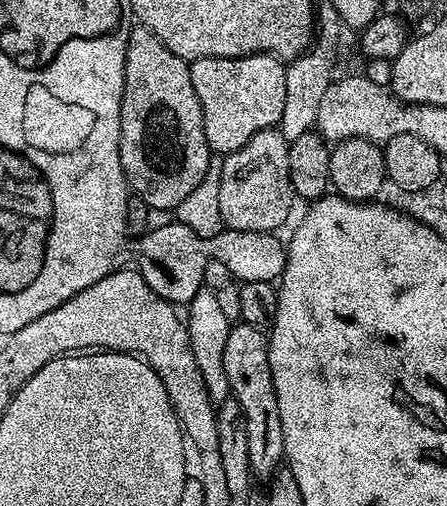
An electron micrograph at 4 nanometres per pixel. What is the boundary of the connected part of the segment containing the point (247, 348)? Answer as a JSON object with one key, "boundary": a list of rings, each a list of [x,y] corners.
{"boundary":[[[246,323],[232,324],[229,339],[225,342],[225,375],[229,379],[231,397],[239,402],[245,415],[245,431],[249,435],[249,463],[256,478],[270,478],[276,469],[284,464],[283,432],[281,431],[281,411],[277,407],[277,391],[273,387],[273,371],[269,367],[268,334],[264,330]]]}

